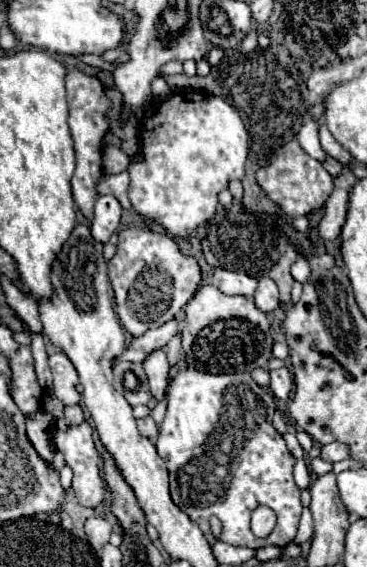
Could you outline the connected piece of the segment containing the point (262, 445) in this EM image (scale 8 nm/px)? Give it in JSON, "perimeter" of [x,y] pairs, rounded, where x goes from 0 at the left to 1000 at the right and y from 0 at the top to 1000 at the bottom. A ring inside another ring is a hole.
{"perimeter":[[[529,651],[490,654],[463,672],[463,700],[458,700],[458,725],[436,750],[436,767],[425,778],[425,795],[447,810],[458,834],[463,834],[463,873],[469,884],[550,933],[556,947],[572,961],[589,958],[589,947],[572,937],[572,912],[594,912],[605,919],[605,954],[627,961],[665,961],[687,968],[708,968],[725,961],[763,961],[779,965],[812,937],[812,919],[823,908],[817,887],[817,862],[801,852],[796,824],[807,810],[790,802],[779,778],[768,767],[741,753],[752,714],[747,700],[730,686],[708,683],[681,658],[638,658],[638,661],[578,661],[545,658]],[[703,891],[736,894],[757,922],[747,937],[703,951],[681,937],[681,908]]]}

